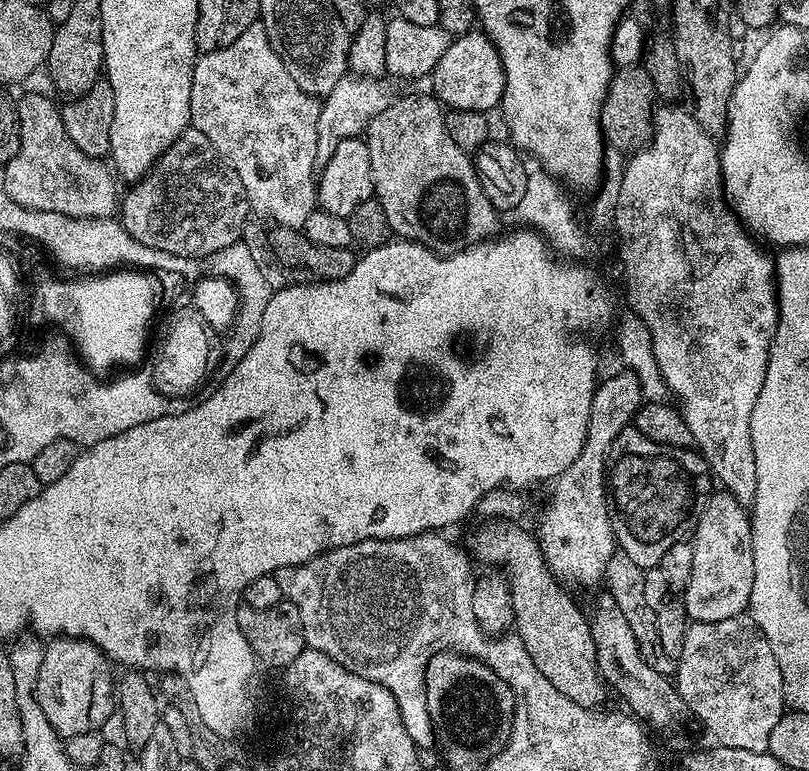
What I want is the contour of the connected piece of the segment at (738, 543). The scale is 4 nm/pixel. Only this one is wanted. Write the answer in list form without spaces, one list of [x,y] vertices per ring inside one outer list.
[[[713,491],[696,521],[695,536],[696,540],[691,541],[694,570],[690,574],[688,589],[682,594],[689,621],[705,624],[741,615],[748,608],[754,586],[754,550],[749,513],[729,492]]]

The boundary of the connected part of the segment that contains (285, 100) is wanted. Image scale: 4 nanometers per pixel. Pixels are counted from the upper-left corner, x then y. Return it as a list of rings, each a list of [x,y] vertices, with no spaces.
[[[259,22],[254,26],[250,26],[250,30],[246,30],[246,34],[242,34],[242,38],[215,48],[213,52],[203,53],[194,66],[192,85],[190,86],[191,127],[202,130],[202,134],[206,134],[206,138],[210,138],[210,142],[215,146],[220,157],[236,171],[238,178],[242,178],[242,186],[246,190],[246,198],[251,211],[255,215],[257,212],[258,215],[265,216],[268,220],[273,220],[271,223],[281,228],[303,229],[306,218],[310,218],[310,214],[317,211],[318,208],[316,203],[316,186],[318,183],[316,155],[318,154],[318,114],[320,113],[320,106],[321,101],[317,97],[307,96],[298,86],[298,82],[294,82],[294,78],[290,78],[282,58],[278,58],[278,54],[272,49],[270,42],[266,38],[264,25]]]

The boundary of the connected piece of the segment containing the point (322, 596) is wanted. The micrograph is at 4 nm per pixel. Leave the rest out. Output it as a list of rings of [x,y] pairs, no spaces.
[[[425,532],[423,536],[413,539],[411,542],[408,540],[363,540],[357,544],[351,544],[350,546],[344,546],[342,548],[332,548],[329,552],[321,552],[319,556],[314,557],[312,560],[308,560],[305,562],[305,564],[299,564],[293,568],[282,568],[279,572],[275,573],[278,586],[282,586],[282,594],[284,595],[284,599],[294,602],[294,606],[298,606],[298,614],[302,614],[302,630],[304,631],[305,645],[307,645],[309,648],[313,648],[314,650],[318,650],[322,654],[326,654],[331,660],[338,662],[346,670],[350,670],[354,674],[358,674],[370,682],[381,684],[384,688],[390,689],[391,693],[394,694],[394,700],[400,710],[404,725],[406,726],[409,734],[411,734],[411,738],[415,742],[417,749],[420,750],[425,750],[424,748],[432,748],[433,744],[435,743],[434,739],[428,736],[428,718],[431,714],[428,713],[427,694],[424,693],[424,673],[427,670],[427,664],[432,658],[434,658],[435,655],[438,655],[440,652],[455,652],[460,653],[463,656],[471,656],[472,653],[476,652],[476,640],[480,640],[480,635],[484,633],[482,629],[476,632],[476,629],[479,628],[478,621],[474,616],[473,611],[474,588],[476,580],[471,582],[471,584],[468,584],[468,573],[474,570],[473,565],[468,562],[466,557],[464,557],[463,550],[460,548],[455,548],[455,546],[452,545],[451,542],[448,541],[444,536],[447,535],[437,534],[436,532]]]

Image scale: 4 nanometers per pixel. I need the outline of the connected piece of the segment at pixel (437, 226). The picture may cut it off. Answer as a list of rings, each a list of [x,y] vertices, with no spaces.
[[[404,96],[401,100],[400,97],[393,99],[392,104],[386,106],[386,110],[379,112],[369,122],[366,129],[366,143],[370,150],[370,170],[374,178],[374,199],[380,203],[382,210],[386,210],[386,218],[390,222],[393,233],[397,237],[413,240],[416,244],[426,246],[431,252],[451,254],[453,252],[460,252],[463,248],[471,248],[474,244],[483,244],[491,241],[495,237],[492,235],[500,228],[501,217],[498,215],[495,206],[490,202],[490,198],[486,198],[486,194],[478,182],[478,174],[476,173],[473,157],[467,152],[458,150],[458,146],[454,146],[454,141],[450,139],[450,134],[446,134],[445,109],[442,107],[441,101],[437,100],[432,96]]]

